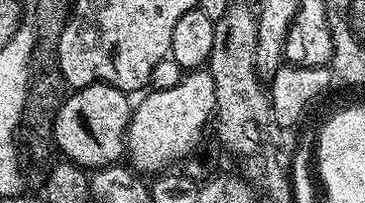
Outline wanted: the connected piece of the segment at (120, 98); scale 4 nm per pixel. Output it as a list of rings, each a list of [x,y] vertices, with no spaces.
[[[87,84],[65,99],[54,122],[56,148],[64,151],[69,161],[85,170],[99,170],[117,163],[125,155],[128,122],[134,107],[129,93],[109,84]]]

